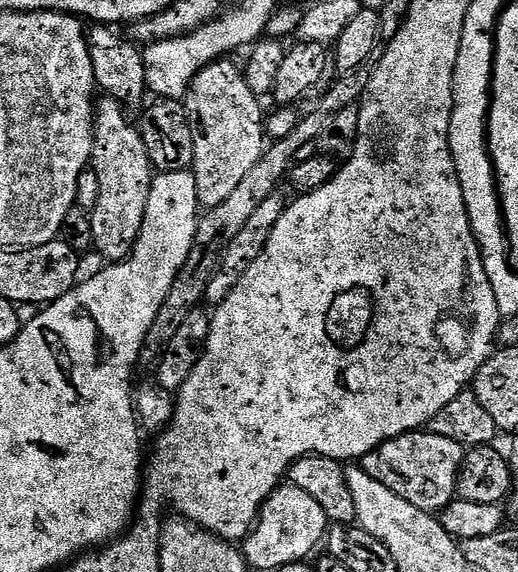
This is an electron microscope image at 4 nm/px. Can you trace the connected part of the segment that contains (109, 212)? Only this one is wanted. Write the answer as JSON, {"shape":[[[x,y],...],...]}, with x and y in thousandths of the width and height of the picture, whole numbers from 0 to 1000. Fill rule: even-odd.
{"shape":[[[193,212],[181,219],[181,238],[178,243],[178,278],[174,283],[176,301],[189,306],[189,355],[174,369],[178,379],[178,421],[185,435],[208,460],[239,455],[263,420],[270,416],[274,390],[282,385],[282,348],[290,348],[293,332],[293,311],[297,297],[293,280],[282,264],[282,250],[274,243],[268,224],[247,212]]]}

